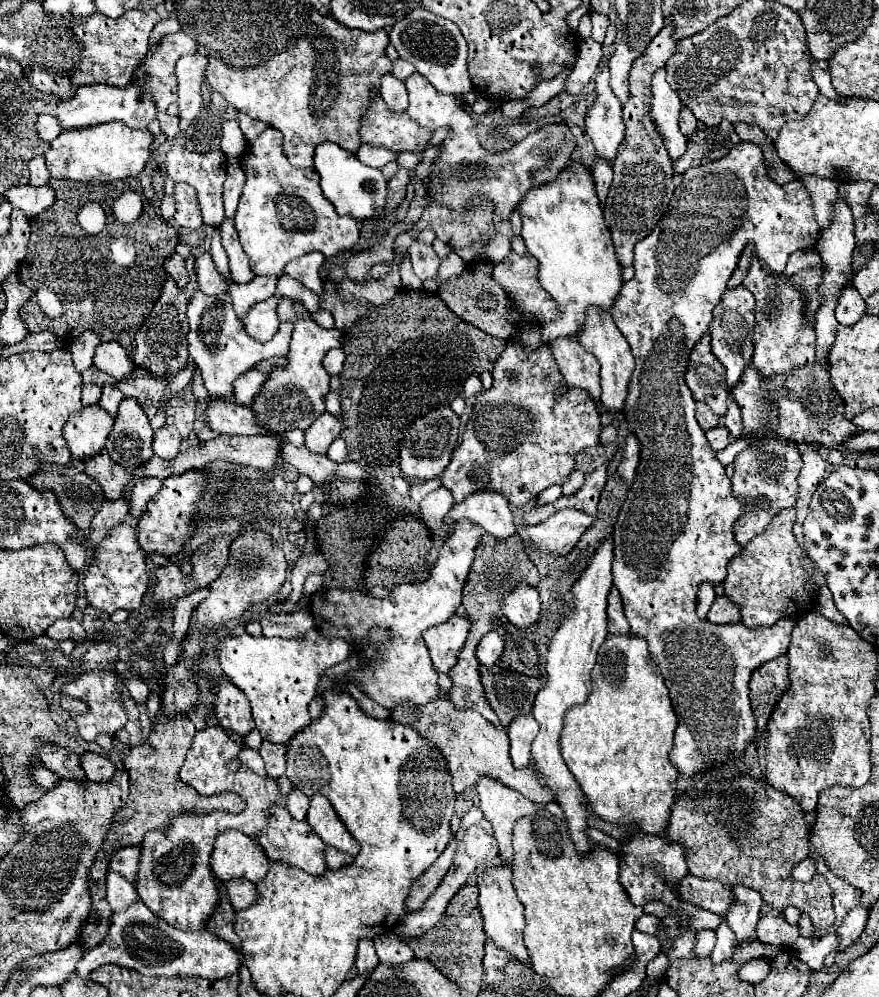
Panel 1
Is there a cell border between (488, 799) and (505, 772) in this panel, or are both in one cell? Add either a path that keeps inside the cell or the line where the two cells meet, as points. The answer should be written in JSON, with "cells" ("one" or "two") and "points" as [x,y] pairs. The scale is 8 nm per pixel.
{"cells":"two","points":[[475,787],[481,777],[493,778],[495,781],[509,787],[509,789],[518,791],[523,797],[529,799],[530,802],[538,804],[539,807]]}

